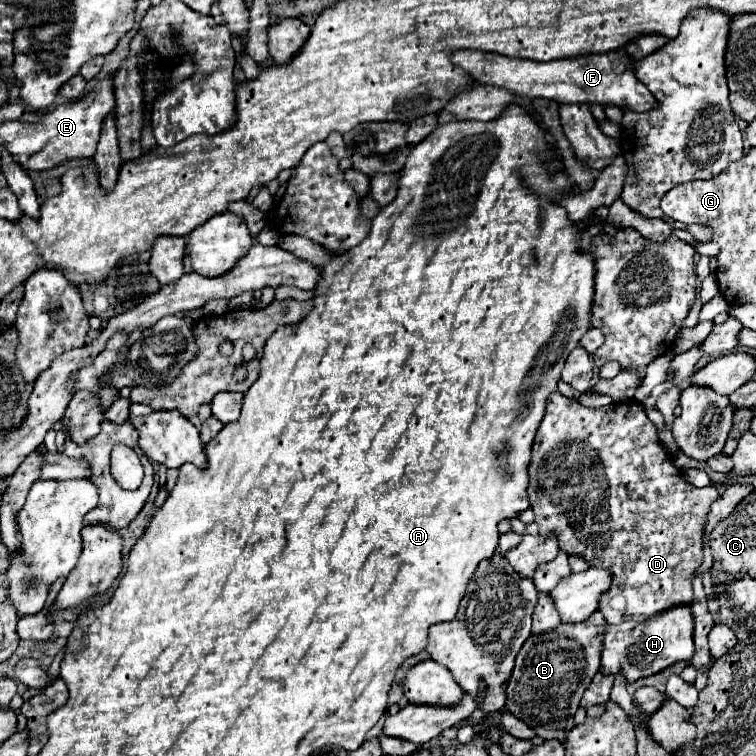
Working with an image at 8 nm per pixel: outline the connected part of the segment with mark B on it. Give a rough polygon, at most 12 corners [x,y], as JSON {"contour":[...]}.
{"contour":[[600,612],[530,636],[506,710],[564,742],[600,668]]}

